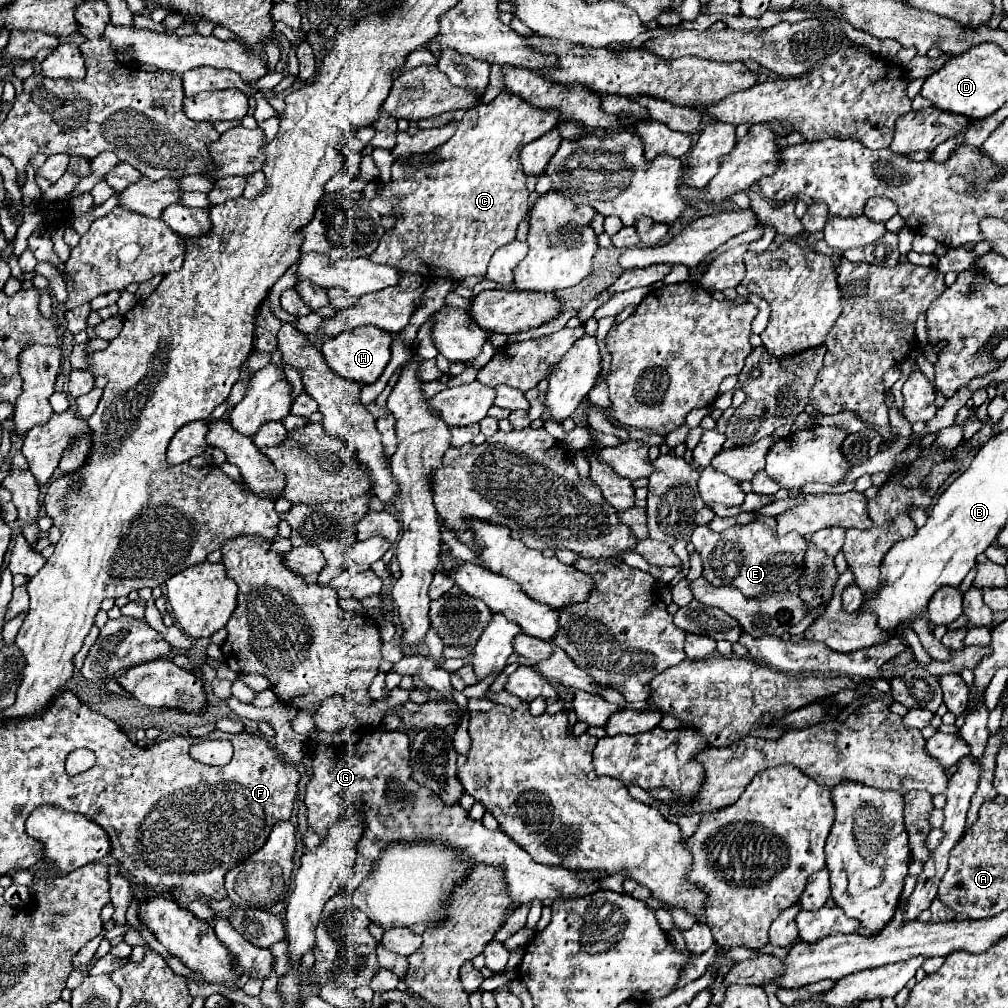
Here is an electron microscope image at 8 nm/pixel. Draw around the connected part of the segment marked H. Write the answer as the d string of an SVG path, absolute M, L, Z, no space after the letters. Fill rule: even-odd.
M363 325L363 327L353 327L345 333L339 333L337 337L331 337L329 341L325 341L321 353L325 357L325 363L329 365L329 369L333 369L335 373L343 375L345 379L357 381L361 385L371 385L379 379L379 375L383 373L383 369L387 367L389 359L391 359L391 341L393 335L373 327L373 325Z

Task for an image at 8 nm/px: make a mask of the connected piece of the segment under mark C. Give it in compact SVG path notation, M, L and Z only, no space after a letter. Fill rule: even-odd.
M499 93L491 103L467 111L459 121L455 135L443 145L431 149L431 167L411 167L407 161L403 163L403 157L397 159L391 167L391 183L385 185L371 201L371 207L379 211L379 215L395 217L395 225L385 231L377 251L371 255L371 261L430 279L445 277L461 281L469 275L483 277L491 255L515 239L517 225L529 213L529 191L525 187L519 151L523 145L539 139L539 135L545 135L555 125L557 113L535 109L519 97ZM395 207L401 209L401 215L395 215Z

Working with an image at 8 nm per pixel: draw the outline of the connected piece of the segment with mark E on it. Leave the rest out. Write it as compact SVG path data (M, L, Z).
M757 517L753 523L735 525L721 533L713 533L707 525L699 525L691 535L691 543L701 553L703 575L709 583L733 585L747 597L785 593L803 573L803 551L807 549L799 533L779 537L775 531L775 517Z

